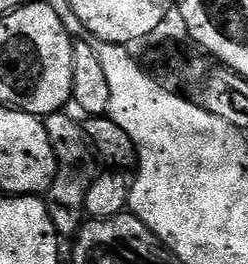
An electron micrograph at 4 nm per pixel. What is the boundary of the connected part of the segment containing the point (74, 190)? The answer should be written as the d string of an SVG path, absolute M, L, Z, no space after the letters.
M66 113L48 116L44 120L47 137L51 141L51 149L57 158L57 172L53 183L48 189L45 207L49 211L51 221L55 225L58 236L76 236L86 222L85 202L87 189L91 189L93 180L99 171L99 164L94 156L93 147L85 136L85 128L80 122L76 123Z

